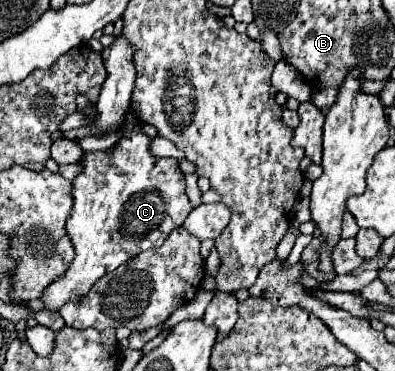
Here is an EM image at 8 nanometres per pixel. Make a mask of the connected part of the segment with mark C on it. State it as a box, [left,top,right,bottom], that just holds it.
[40,109,192,313]

